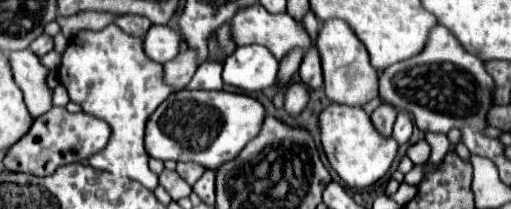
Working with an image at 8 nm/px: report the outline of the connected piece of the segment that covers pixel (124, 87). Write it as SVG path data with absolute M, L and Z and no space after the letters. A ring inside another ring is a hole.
M109 24L103 30L81 30L71 38L67 50L63 52L63 62L59 68L59 82L67 88L71 102L77 102L83 108L83 112L93 114L95 118L101 118L111 126L111 140L105 146L105 150L101 150L99 156L89 158L89 164L93 168L107 170L111 174L129 176L141 182L149 190L157 188L157 174L153 174L147 166L149 154L143 148L143 132L145 132L145 122L151 116L151 112L173 92L173 88L165 84L163 76L165 76L163 66L149 60L147 54L143 52L143 38L125 34L117 24Z

